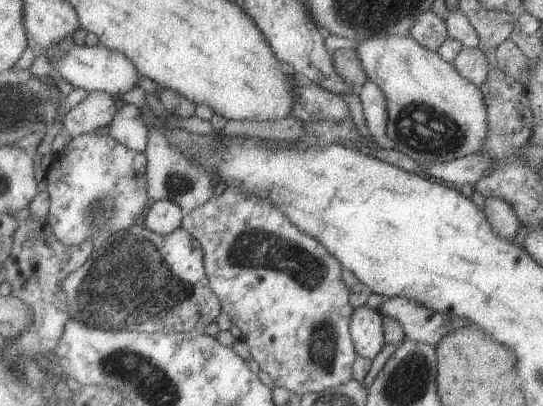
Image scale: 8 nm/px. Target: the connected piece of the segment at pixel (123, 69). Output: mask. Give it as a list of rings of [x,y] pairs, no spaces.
[[[97,45],[89,47],[74,46],[69,52],[63,53],[59,59],[53,61],[52,72],[67,88],[80,87],[87,91],[107,91],[119,98],[119,96],[128,92],[133,87],[139,87],[137,82],[139,77],[143,76],[139,73],[137,65],[121,51],[109,49],[107,46]]]

